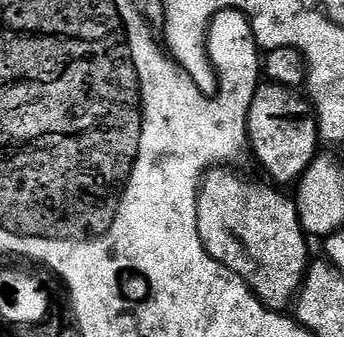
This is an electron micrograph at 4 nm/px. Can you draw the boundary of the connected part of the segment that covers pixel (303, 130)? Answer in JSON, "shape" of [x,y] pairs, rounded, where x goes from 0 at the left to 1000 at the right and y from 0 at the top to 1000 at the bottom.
{"shape":[[[770,249],[747,270],[738,303],[730,309],[727,338],[718,353],[718,409],[730,424],[730,445],[747,454],[759,493],[797,528],[791,537],[860,543],[887,501],[910,484],[927,454],[927,377],[922,344],[895,288],[872,291],[860,264],[808,249]]]}

